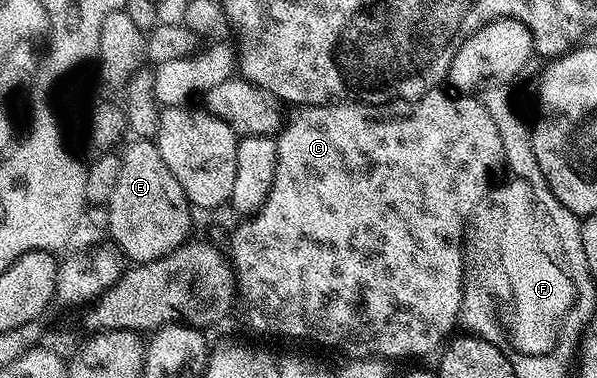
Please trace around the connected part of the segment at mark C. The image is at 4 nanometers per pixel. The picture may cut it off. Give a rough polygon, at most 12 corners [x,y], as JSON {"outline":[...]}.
{"outline":[[483,99],[309,104],[230,232],[260,336],[435,353]]}

